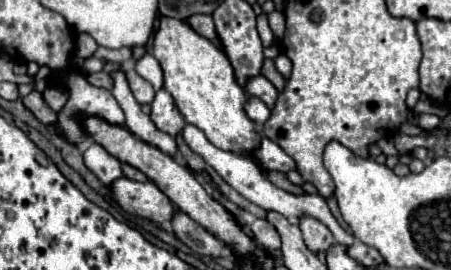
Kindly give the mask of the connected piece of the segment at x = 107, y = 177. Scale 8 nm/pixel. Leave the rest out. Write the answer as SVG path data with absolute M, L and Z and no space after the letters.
M96 142L84 152L84 162L86 166L98 176L98 180L104 186L112 186L114 180L122 178L122 170L120 170L120 162L110 156L102 146L98 146Z

